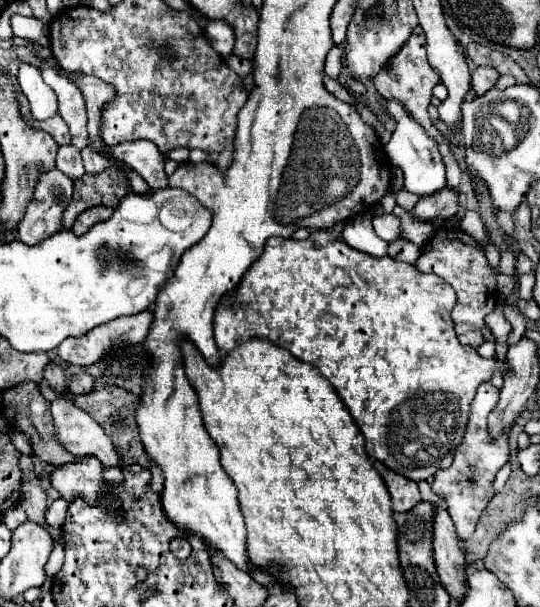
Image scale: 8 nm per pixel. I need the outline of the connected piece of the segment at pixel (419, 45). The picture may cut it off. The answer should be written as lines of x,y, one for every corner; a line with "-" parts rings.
410,35
410,39
404,43
404,47
394,55
390,57
390,61
384,65
384,69
372,79
376,91
384,97
384,99
396,99
404,105
404,109
426,129
426,133
440,145
440,155
444,159
444,165
446,165
446,179
448,179
448,185
450,189
454,189
458,193
458,217
464,215
468,209
466,209
466,195
460,191
460,177
462,177
462,169
456,161
456,157
452,155
450,151
450,145
446,145
446,139
444,135
432,127
432,121
430,121
430,115
426,111
426,107
430,105
430,97
432,97
432,89
438,81
438,73
434,73
434,69
430,69
428,61
426,61
426,41
424,39
418,39
416,35

